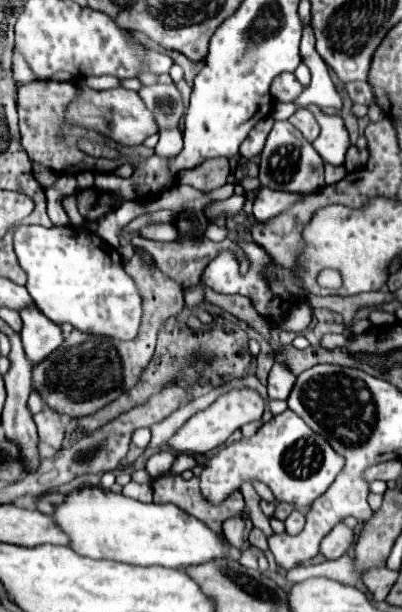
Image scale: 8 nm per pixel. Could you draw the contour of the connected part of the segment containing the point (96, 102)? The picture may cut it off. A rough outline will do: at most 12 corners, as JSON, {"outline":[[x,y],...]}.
{"outline":[[80,83],[70,125],[118,145],[158,133],[136,91]]}

